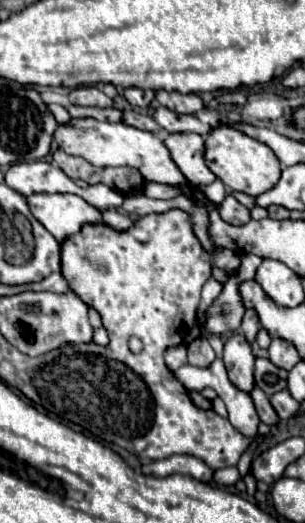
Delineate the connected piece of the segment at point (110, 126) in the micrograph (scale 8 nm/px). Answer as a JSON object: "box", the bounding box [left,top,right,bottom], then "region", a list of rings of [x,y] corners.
{"box":[55,119,189,185],"region":[[[69,119],[63,125],[57,125],[55,129],[55,141],[59,149],[63,149],[67,155],[77,155],[87,159],[93,167],[135,167],[147,181],[155,183],[169,183],[169,185],[189,185],[183,173],[175,169],[175,163],[171,161],[163,141],[149,131],[135,129],[125,123],[101,123],[95,119]]]}

